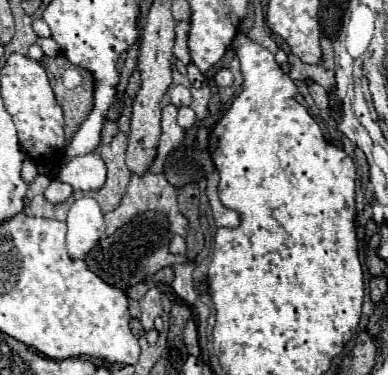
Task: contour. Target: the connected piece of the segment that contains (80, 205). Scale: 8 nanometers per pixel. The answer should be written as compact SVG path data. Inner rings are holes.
M93 197L77 199L67 215L67 247L73 259L83 259L105 231L105 219Z

